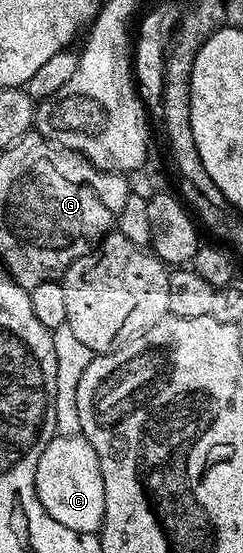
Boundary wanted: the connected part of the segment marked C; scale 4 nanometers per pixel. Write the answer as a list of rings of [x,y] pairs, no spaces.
[[[53,437],[38,459],[36,494],[50,519],[62,523],[62,527],[79,533],[99,534],[100,524],[104,522],[106,491],[98,455],[85,437]]]

